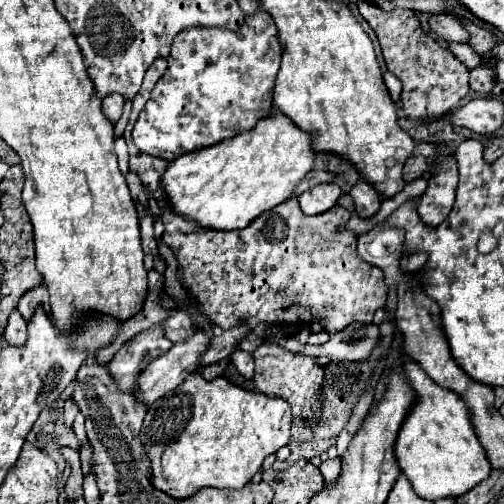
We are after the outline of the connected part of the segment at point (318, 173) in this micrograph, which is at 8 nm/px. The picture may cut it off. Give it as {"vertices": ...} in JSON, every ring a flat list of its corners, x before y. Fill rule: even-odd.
{"vertices":[[312,170,302,182,300,182,300,188,296,188,296,192,294,192,294,196,298,196,298,194,302,194,304,190,308,190,308,188,312,188,312,186,316,186,316,184,320,184,320,182,334,182,336,180,336,174,332,174,332,172,324,172,324,170]]}

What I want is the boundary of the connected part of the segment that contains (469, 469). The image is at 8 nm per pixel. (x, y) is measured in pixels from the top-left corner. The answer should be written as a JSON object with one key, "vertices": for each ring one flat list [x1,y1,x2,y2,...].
{"vertices":[[404,362,402,376,412,386,416,400,394,442,394,456,400,464,400,470,408,476,414,492,422,498,458,498,482,482,492,468,472,430,468,408,458,394,440,388,432,378,428,378,418,362]]}

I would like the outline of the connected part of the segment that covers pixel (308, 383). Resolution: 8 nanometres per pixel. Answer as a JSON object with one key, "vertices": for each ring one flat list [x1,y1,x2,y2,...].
{"vertices":[[262,344,258,346,254,352,254,386,264,392,264,394,272,394,272,396,280,396,284,400,288,400,292,414,294,416,302,416,306,418,310,424,316,424,316,420,320,418,320,398,318,398,318,390,320,390,320,382,322,382,322,366,308,356,298,356,298,354,286,354,286,350,274,346,274,344]]}

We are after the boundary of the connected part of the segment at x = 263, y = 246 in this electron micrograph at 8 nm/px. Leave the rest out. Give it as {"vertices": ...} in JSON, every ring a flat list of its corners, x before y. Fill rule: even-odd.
{"vertices":[[156,60,148,68,142,88,134,96,124,140,130,152,130,172,140,178,158,202,160,220,164,222,162,240,172,248,184,282,200,304,200,312,222,328,234,326,238,320,248,322,252,328,258,322,310,324,322,316,326,332,336,332,352,322,372,322,374,312,384,308,386,302,384,274,380,268,360,260,354,232,334,232,336,226,348,222,350,214,346,208,334,206,324,214,306,216,296,198,290,198,254,218,244,230,224,232,200,228,200,224,176,214,172,206,168,206,170,202,162,186,162,174,168,170,168,162,142,154,130,138,138,114,164,70,166,60]]}

